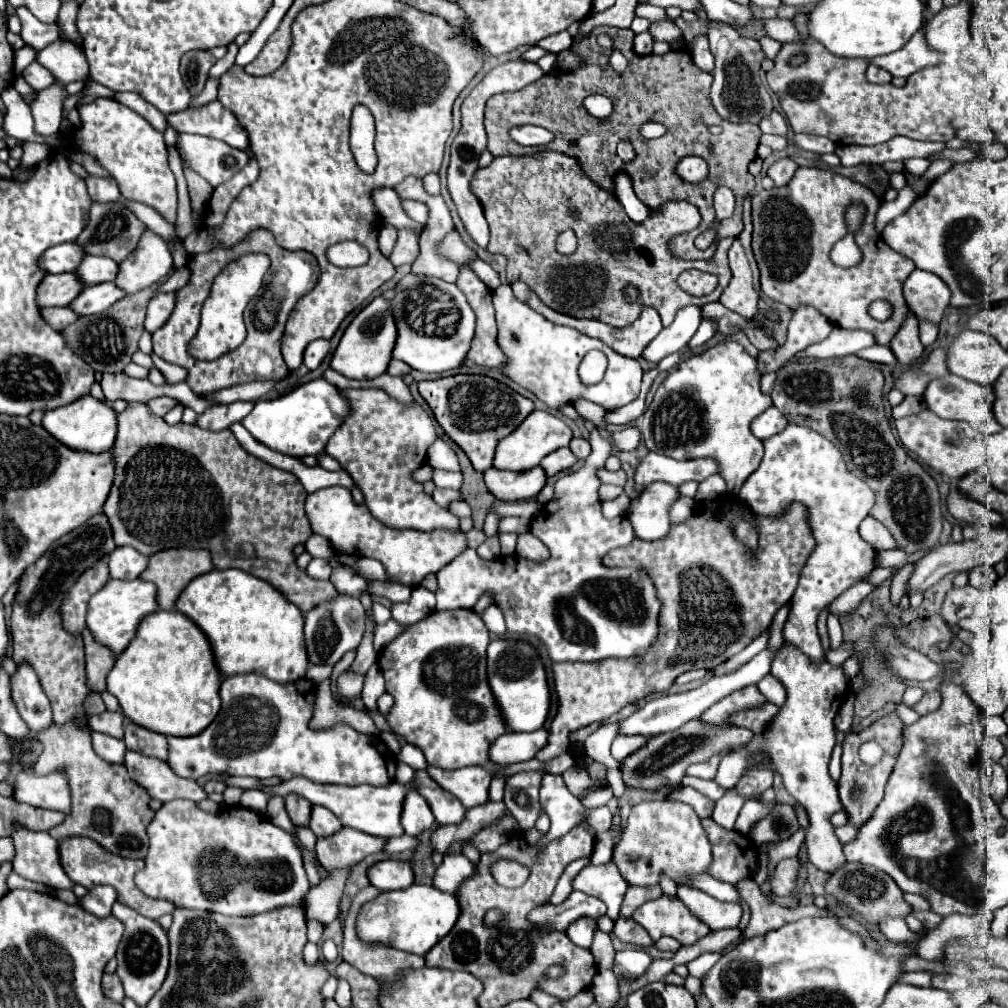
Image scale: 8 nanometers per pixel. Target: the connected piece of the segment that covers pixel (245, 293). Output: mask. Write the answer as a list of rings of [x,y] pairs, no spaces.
[[[247,254],[239,260],[231,262],[213,282],[211,294],[203,304],[201,310],[201,326],[197,336],[193,338],[189,352],[199,360],[213,360],[229,350],[237,348],[245,340],[245,324],[243,324],[243,310],[249,304],[249,300],[257,294],[257,290],[263,285],[263,276],[269,268],[268,256],[263,254]]]

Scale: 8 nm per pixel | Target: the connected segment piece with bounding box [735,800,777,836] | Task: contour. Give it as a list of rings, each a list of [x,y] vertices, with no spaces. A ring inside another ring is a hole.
[[[759,800],[745,802],[745,806],[741,808],[739,818],[735,822],[735,830],[745,836],[749,832],[751,824],[763,820],[763,816],[769,816],[769,812],[773,812],[775,806],[777,806],[777,800],[773,800],[773,802],[759,802]]]

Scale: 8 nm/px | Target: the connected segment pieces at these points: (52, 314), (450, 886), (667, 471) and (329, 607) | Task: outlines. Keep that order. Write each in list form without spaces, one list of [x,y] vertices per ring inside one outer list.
[[[65,306],[65,308],[43,308],[41,314],[43,314],[45,322],[59,332],[65,330],[69,324],[73,324],[79,318],[79,314],[73,312],[73,308],[69,308],[69,306]]]
[[[445,854],[443,864],[435,872],[433,886],[453,892],[459,890],[459,884],[465,882],[465,878],[471,878],[475,874],[475,864],[463,856],[463,854]]]
[[[649,452],[635,472],[635,490],[642,493],[651,482],[667,482],[679,488],[683,482],[699,482],[711,474],[717,474],[717,464],[711,458],[677,462],[669,456]]]
[[[337,594],[333,600],[325,604],[317,604],[317,608],[309,610],[305,616],[305,640],[307,640],[307,652],[309,662],[331,662],[337,664],[341,656],[349,650],[355,650],[363,638],[365,620],[363,620],[363,606],[357,598],[347,594]]]

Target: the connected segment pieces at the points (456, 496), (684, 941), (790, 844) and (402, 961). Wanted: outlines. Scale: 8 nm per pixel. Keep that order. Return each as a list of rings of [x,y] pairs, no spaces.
[[[435,488],[435,492],[433,492],[433,500],[443,508],[449,508],[449,504],[451,502],[455,502],[455,500],[463,500],[463,496],[461,496],[461,492],[459,490],[443,490],[443,488]]]
[[[661,894],[657,900],[649,900],[639,906],[633,918],[651,934],[653,942],[670,936],[681,946],[687,946],[711,932],[711,928],[699,920],[679,898],[667,894]]]
[[[799,828],[799,830],[797,830],[789,840],[779,842],[779,844],[773,844],[773,848],[771,848],[769,878],[771,878],[771,874],[773,874],[773,870],[775,870],[775,864],[777,864],[779,860],[783,860],[783,858],[791,858],[791,856],[797,856],[799,846],[803,844],[803,840],[805,840],[805,830],[803,830],[803,828]]]
[[[371,884],[361,888],[361,892],[357,892],[357,896],[353,898],[351,902],[351,908],[349,908],[349,914],[345,918],[345,940],[343,940],[343,948],[341,948],[341,958],[345,962],[349,962],[351,966],[355,966],[357,970],[361,970],[363,974],[367,976],[373,976],[375,980],[385,980],[385,982],[393,982],[393,978],[397,976],[399,970],[405,970],[405,968],[423,968],[425,966],[425,960],[423,956],[417,956],[417,954],[407,954],[407,952],[399,952],[399,950],[393,950],[385,944],[365,944],[363,940],[359,940],[357,932],[355,932],[355,922],[357,922],[357,912],[361,910],[361,906],[373,898],[377,898],[381,894],[379,888],[373,888]]]

